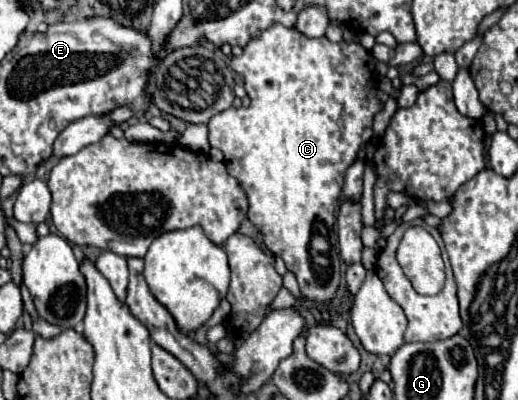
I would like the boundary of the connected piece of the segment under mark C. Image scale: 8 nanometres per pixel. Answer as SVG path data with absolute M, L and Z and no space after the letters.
M274 24L268 30L264 30L258 38L254 38L244 48L242 56L232 58L232 70L236 70L238 74L244 76L244 88L250 96L250 106L248 108L228 108L228 110L212 116L210 122L208 122L210 146L222 150L224 164L226 164L230 176L234 176L242 184L242 190L248 196L248 202L250 202L248 218L250 218L250 222L264 236L266 248L274 256L280 256L284 260L286 268L290 272L294 272L304 298L316 300L318 304L330 304L336 298L336 292L338 292L338 286L340 286L340 254L338 254L338 246L336 246L338 240L336 240L336 234L334 234L334 210L338 206L338 196L340 196L340 190L342 190L342 184L344 184L346 168L358 156L360 146L372 138L372 118L374 118L376 112L382 110L382 104L376 98L376 84L378 83L377 76L375 76L376 62L377 60L371 52L364 50L360 44L348 44L348 46L346 44L334 44L326 36L306 38L296 28L284 28L280 24Z

